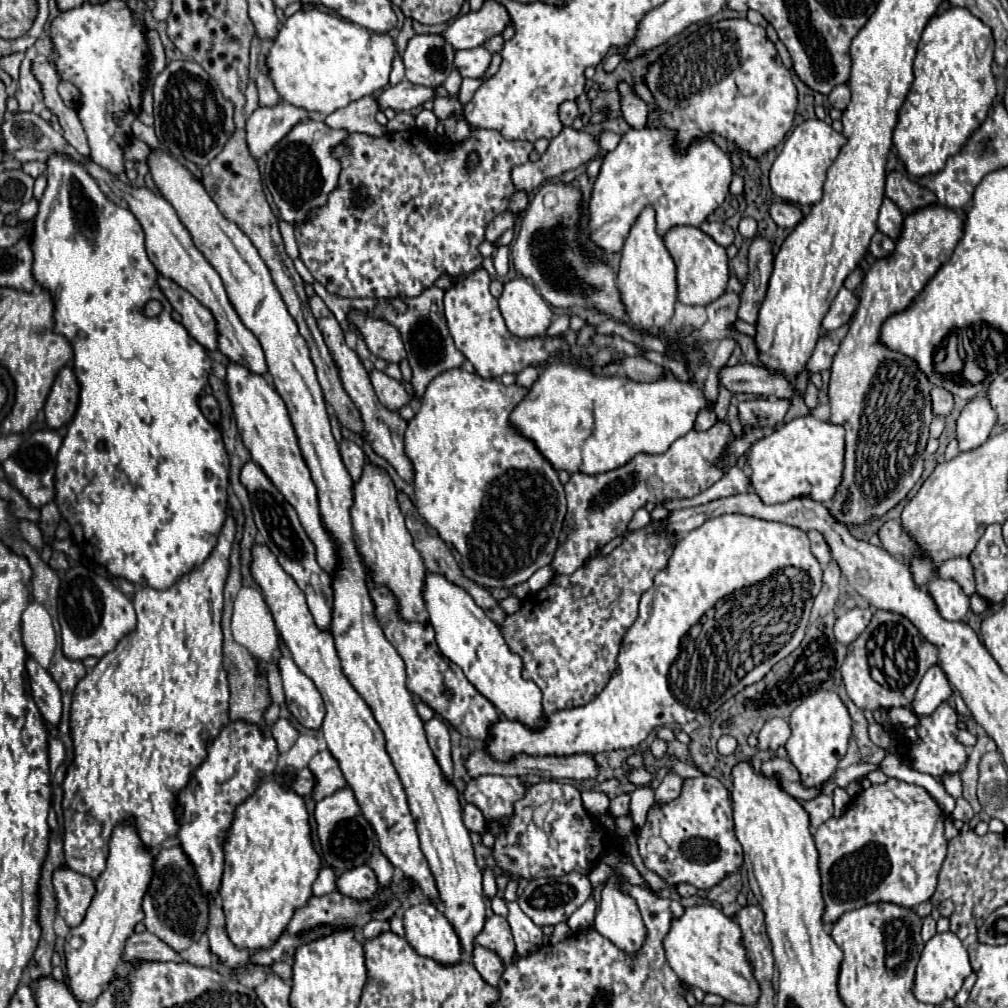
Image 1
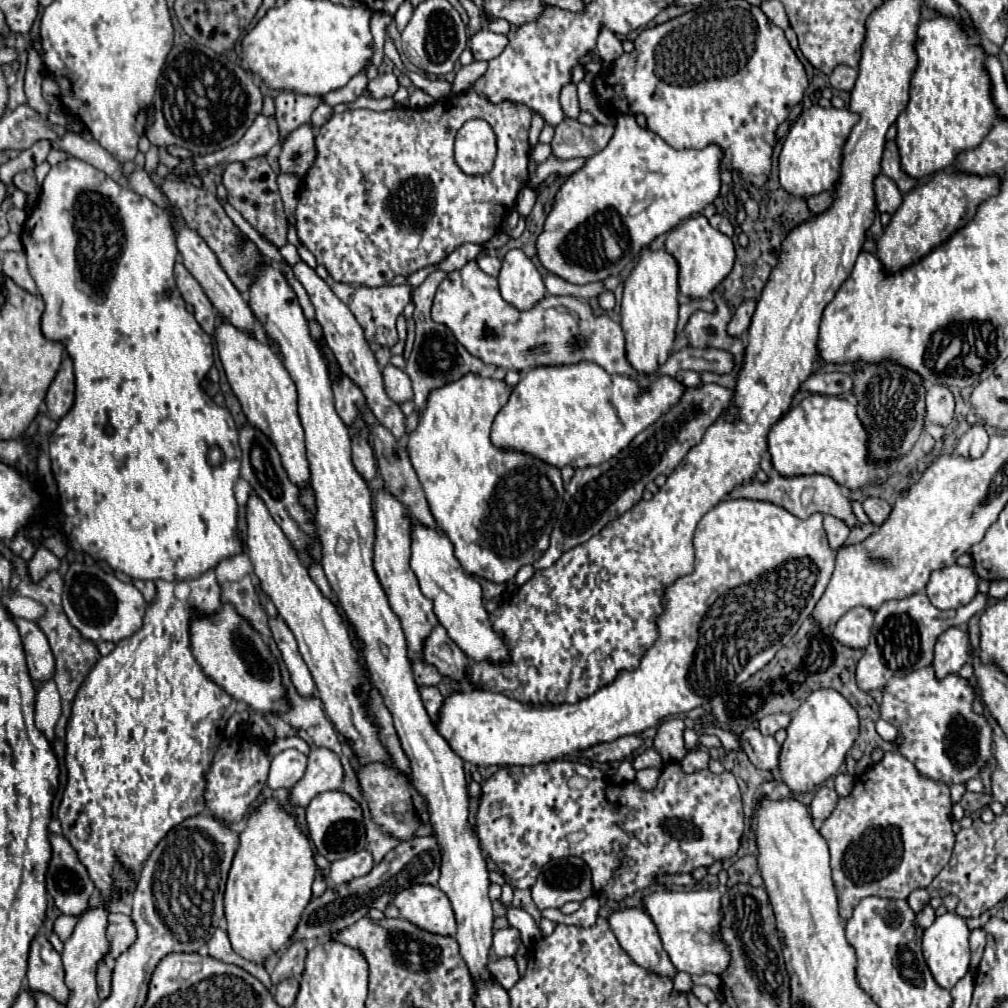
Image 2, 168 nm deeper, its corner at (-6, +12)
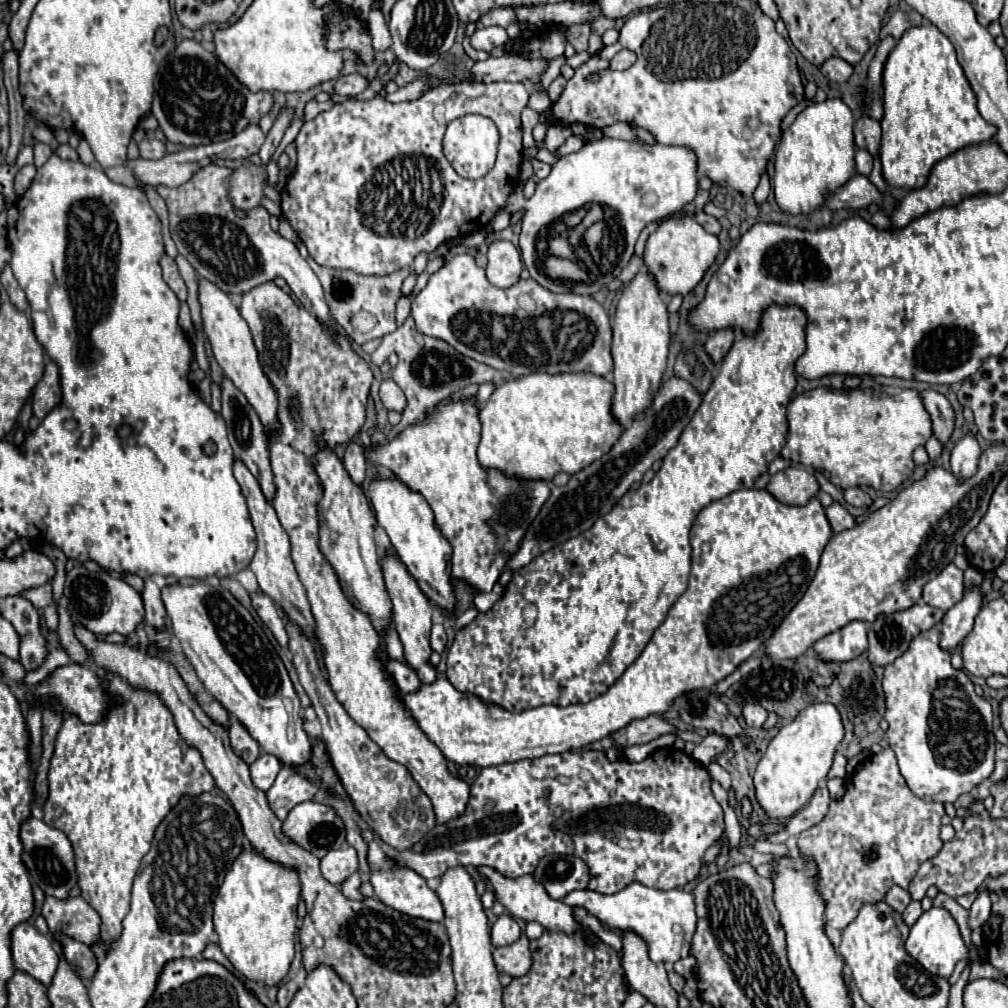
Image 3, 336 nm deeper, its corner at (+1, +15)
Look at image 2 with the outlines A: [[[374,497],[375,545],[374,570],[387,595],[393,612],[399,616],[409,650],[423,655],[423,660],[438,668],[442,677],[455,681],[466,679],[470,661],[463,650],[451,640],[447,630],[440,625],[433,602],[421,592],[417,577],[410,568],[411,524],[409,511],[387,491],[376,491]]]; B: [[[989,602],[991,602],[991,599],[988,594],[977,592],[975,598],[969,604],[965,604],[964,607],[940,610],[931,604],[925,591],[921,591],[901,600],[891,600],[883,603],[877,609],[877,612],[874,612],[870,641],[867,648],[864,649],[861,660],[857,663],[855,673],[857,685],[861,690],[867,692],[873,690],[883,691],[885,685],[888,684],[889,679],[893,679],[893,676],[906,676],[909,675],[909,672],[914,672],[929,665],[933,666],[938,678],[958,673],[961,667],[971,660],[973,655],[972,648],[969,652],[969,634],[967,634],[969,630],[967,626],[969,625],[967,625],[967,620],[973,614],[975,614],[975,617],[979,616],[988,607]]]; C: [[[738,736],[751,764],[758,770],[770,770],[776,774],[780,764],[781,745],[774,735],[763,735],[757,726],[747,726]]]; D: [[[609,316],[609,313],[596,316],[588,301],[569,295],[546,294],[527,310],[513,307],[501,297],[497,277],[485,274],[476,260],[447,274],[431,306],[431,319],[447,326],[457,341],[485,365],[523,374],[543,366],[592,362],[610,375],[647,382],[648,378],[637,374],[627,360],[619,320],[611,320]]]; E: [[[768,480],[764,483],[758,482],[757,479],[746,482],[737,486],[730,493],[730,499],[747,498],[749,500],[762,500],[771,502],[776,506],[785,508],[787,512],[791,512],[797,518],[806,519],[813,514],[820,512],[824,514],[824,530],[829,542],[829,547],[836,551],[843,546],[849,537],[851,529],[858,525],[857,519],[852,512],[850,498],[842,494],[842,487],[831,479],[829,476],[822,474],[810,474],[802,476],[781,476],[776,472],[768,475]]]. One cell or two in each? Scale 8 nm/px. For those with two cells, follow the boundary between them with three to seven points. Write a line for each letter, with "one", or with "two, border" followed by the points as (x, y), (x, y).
A: two, border (439, 625), (424, 640), (422, 653)
B: two, border (966, 628), (959, 625), (951, 625), (936, 638), (933, 647), (932, 664)
C: one
D: one
E: two, border (824, 515), (835, 515), (842, 519), (850, 529)

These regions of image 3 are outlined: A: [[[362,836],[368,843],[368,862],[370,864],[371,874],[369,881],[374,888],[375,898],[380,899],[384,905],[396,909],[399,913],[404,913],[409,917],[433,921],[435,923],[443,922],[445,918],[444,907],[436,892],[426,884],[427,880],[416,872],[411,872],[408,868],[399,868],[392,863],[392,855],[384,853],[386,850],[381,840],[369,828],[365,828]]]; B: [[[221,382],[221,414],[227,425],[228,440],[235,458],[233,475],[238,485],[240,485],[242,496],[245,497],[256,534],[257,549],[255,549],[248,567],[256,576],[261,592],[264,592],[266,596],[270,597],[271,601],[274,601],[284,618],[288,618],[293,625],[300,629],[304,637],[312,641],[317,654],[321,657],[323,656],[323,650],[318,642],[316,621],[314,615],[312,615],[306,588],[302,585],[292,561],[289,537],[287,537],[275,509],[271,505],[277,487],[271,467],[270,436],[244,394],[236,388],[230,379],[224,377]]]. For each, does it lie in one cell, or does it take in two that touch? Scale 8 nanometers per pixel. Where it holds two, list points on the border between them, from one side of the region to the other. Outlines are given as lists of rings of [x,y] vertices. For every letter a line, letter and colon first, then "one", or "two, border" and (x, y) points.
A: one
B: two, border (235, 460), (239, 460), (247, 468), (257, 481), (261, 493), (271, 503)

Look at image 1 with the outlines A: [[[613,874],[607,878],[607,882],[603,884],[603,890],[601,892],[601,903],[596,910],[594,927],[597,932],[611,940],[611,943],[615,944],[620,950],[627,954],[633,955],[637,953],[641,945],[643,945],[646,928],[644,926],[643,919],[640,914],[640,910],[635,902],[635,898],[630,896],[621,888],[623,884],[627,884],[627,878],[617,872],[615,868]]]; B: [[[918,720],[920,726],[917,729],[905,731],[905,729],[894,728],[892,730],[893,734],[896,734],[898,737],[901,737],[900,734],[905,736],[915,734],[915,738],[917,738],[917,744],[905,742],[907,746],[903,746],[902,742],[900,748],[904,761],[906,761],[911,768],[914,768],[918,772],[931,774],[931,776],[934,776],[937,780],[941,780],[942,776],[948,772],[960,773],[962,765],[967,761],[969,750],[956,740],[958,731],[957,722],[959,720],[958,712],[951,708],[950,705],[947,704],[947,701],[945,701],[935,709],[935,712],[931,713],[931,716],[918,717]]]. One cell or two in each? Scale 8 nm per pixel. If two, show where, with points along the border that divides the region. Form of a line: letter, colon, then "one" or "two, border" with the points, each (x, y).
A: one
B: one

